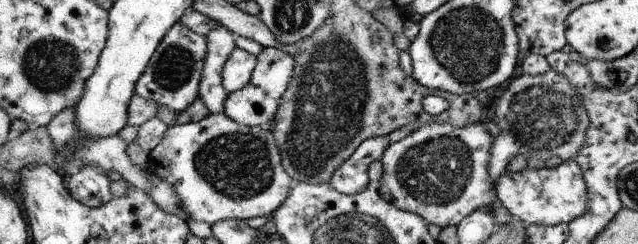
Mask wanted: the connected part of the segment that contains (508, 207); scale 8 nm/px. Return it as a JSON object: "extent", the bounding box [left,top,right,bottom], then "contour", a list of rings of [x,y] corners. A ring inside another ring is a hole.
{"extent":[495,160,588,226],"contour":[[[576,160],[563,162],[557,168],[541,168],[523,172],[507,172],[496,182],[495,192],[502,210],[507,215],[518,217],[527,226],[531,224],[557,225],[571,223],[588,211],[588,190],[584,172]]]}

